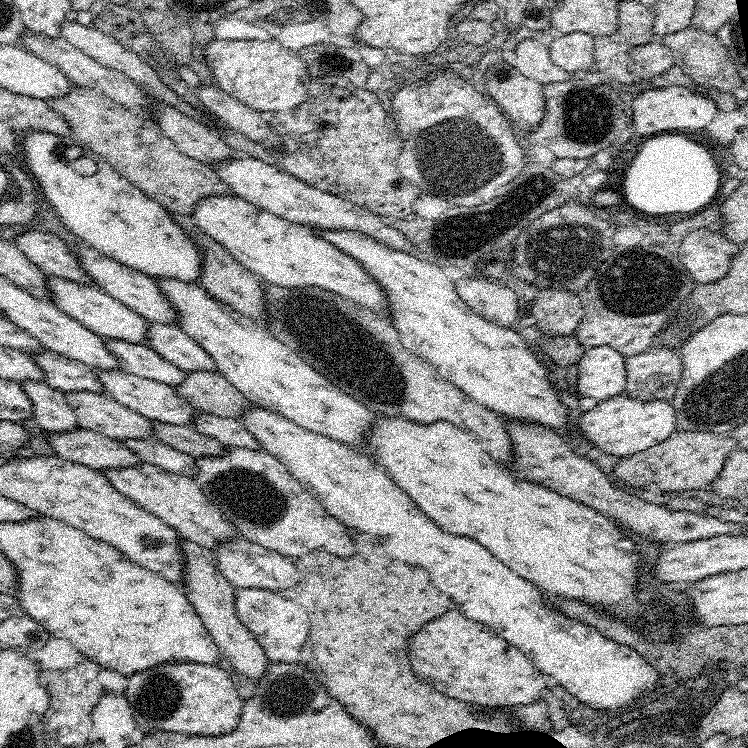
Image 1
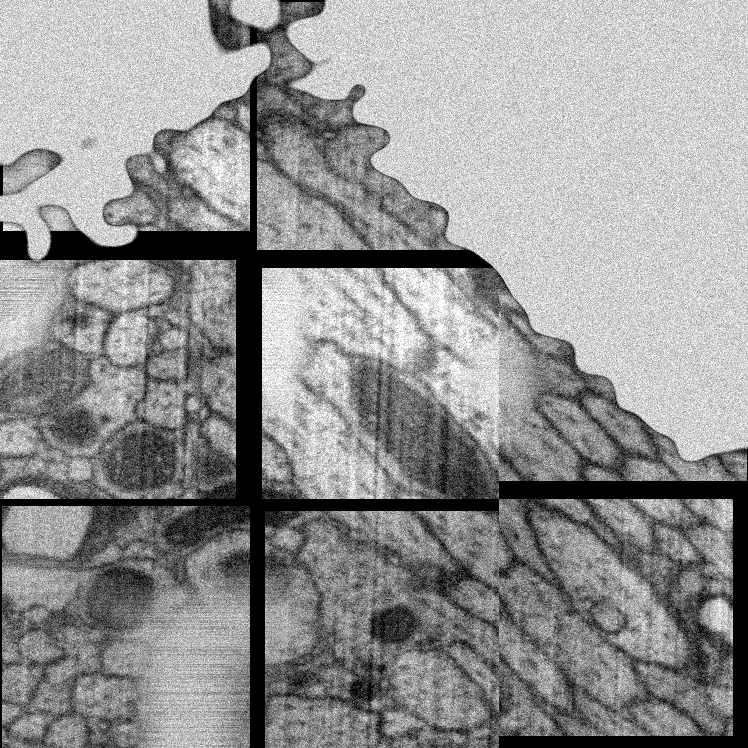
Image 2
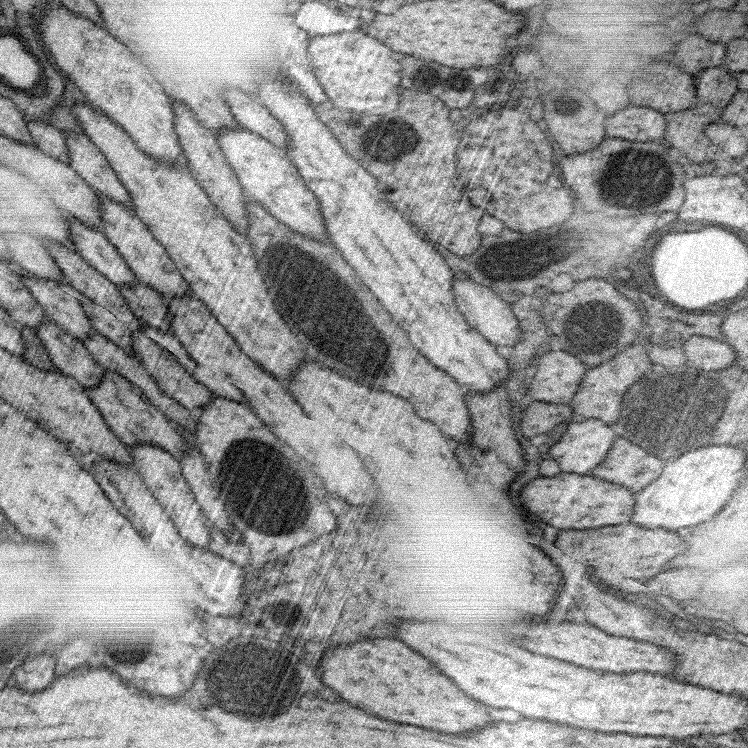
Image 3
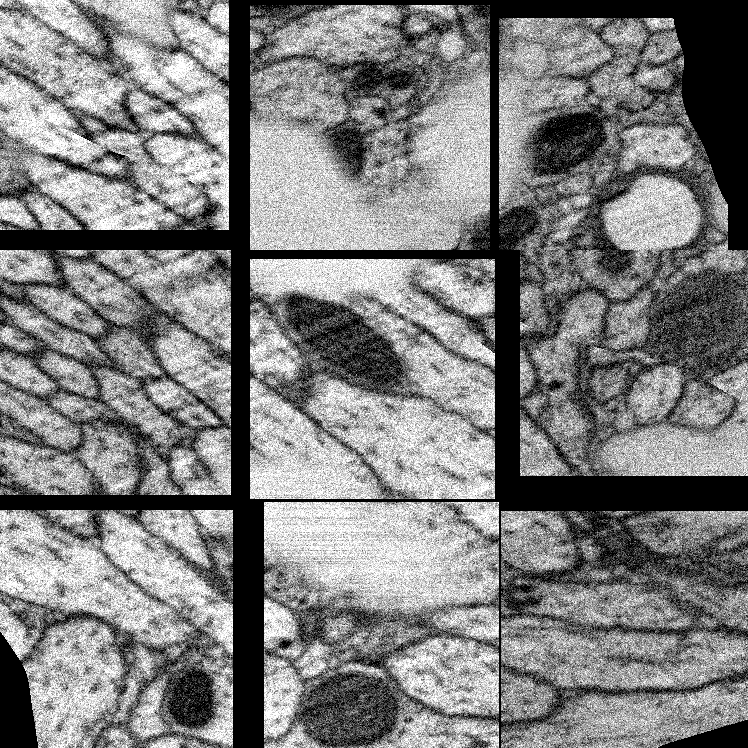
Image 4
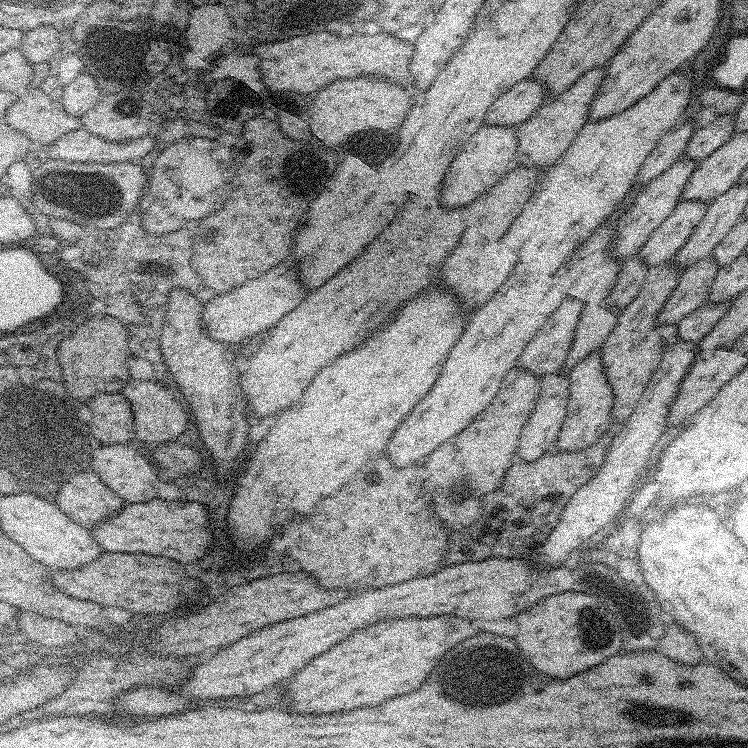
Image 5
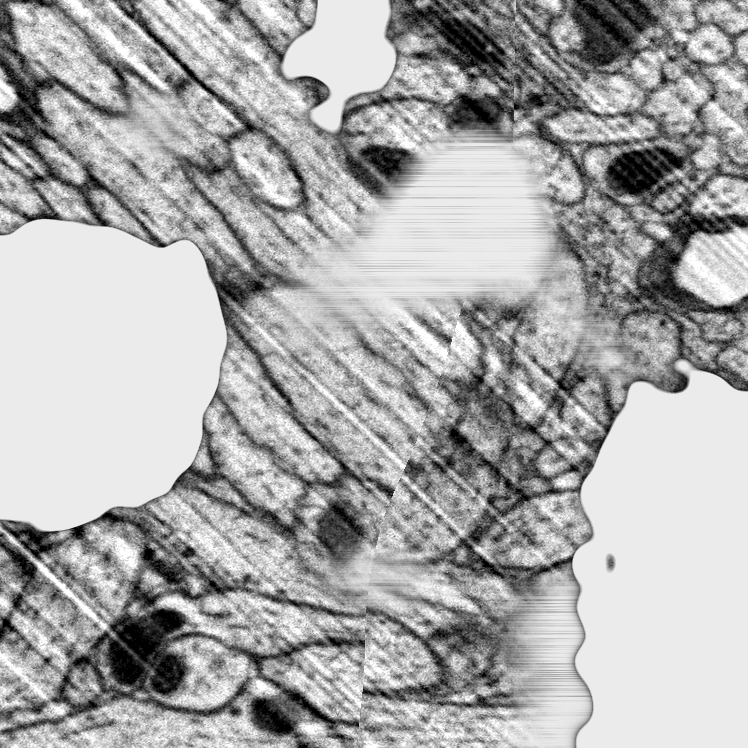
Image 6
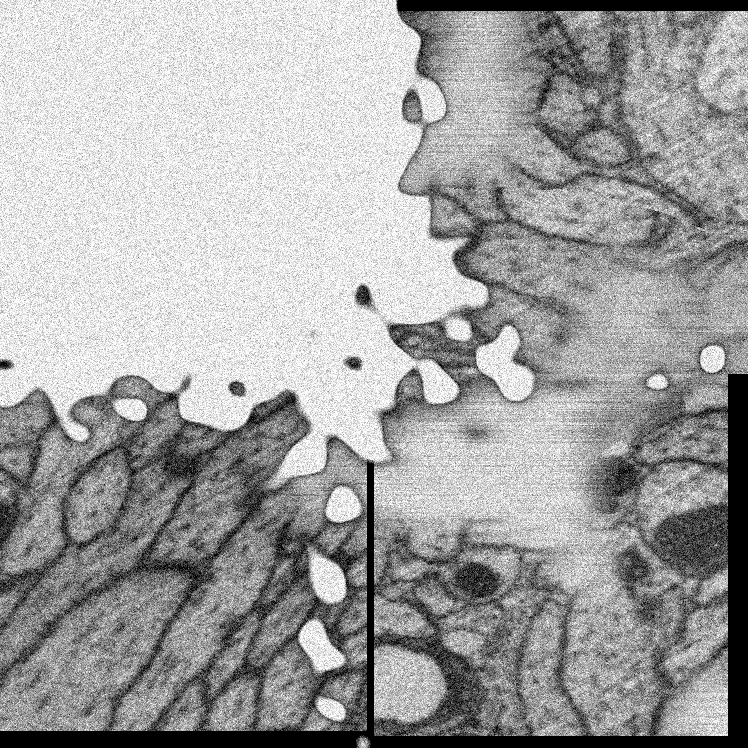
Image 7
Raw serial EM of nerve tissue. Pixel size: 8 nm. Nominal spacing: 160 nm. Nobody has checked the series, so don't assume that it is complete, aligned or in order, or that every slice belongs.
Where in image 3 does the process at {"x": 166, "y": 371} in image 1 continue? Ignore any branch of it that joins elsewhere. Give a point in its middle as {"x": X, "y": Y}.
{"x": 92, "y": 245}

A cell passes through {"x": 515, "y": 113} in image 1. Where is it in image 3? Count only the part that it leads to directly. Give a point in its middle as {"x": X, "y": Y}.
{"x": 575, "y": 122}

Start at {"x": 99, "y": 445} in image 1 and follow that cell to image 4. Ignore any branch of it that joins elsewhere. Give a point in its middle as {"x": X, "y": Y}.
{"x": 37, "y": 415}

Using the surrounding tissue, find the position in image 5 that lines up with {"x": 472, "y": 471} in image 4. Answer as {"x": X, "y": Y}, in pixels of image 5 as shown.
{"x": 293, "y": 466}

